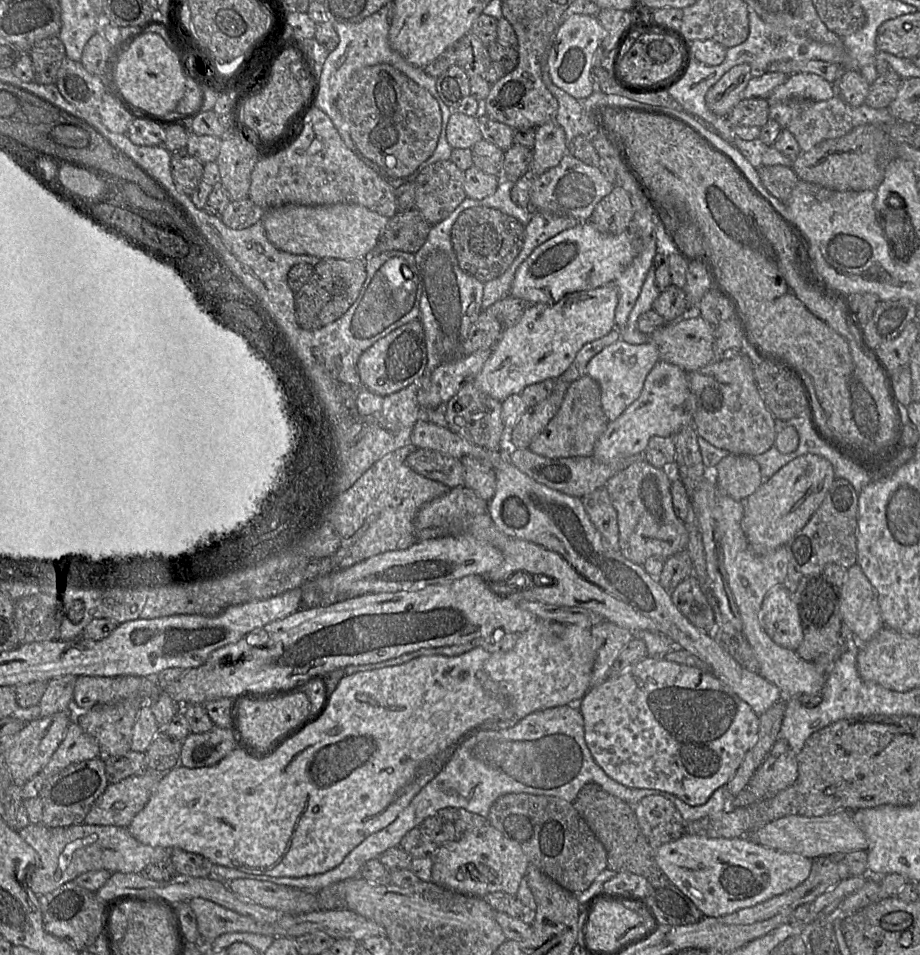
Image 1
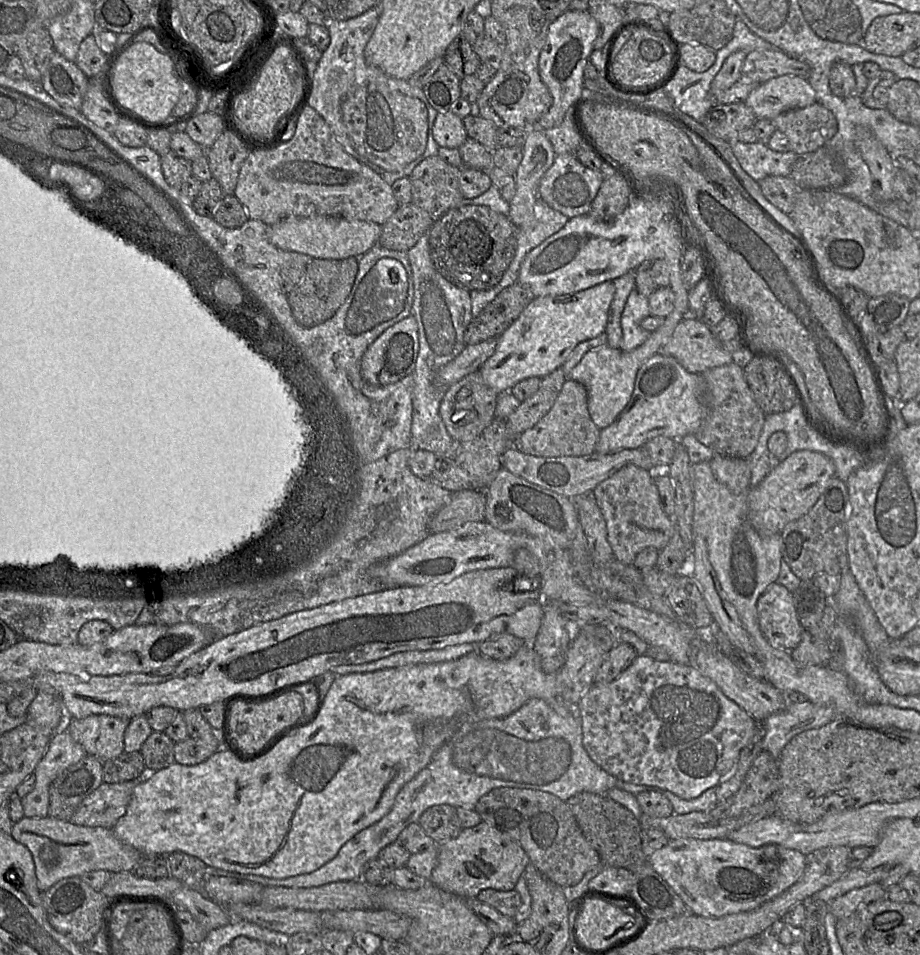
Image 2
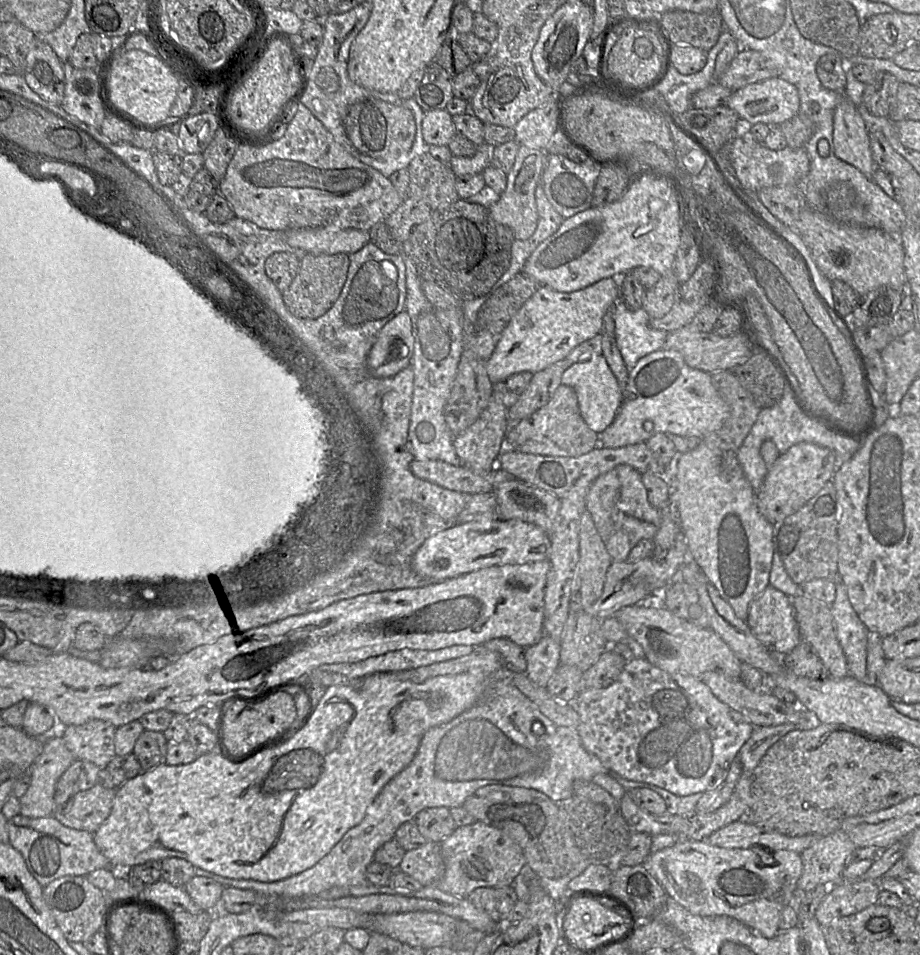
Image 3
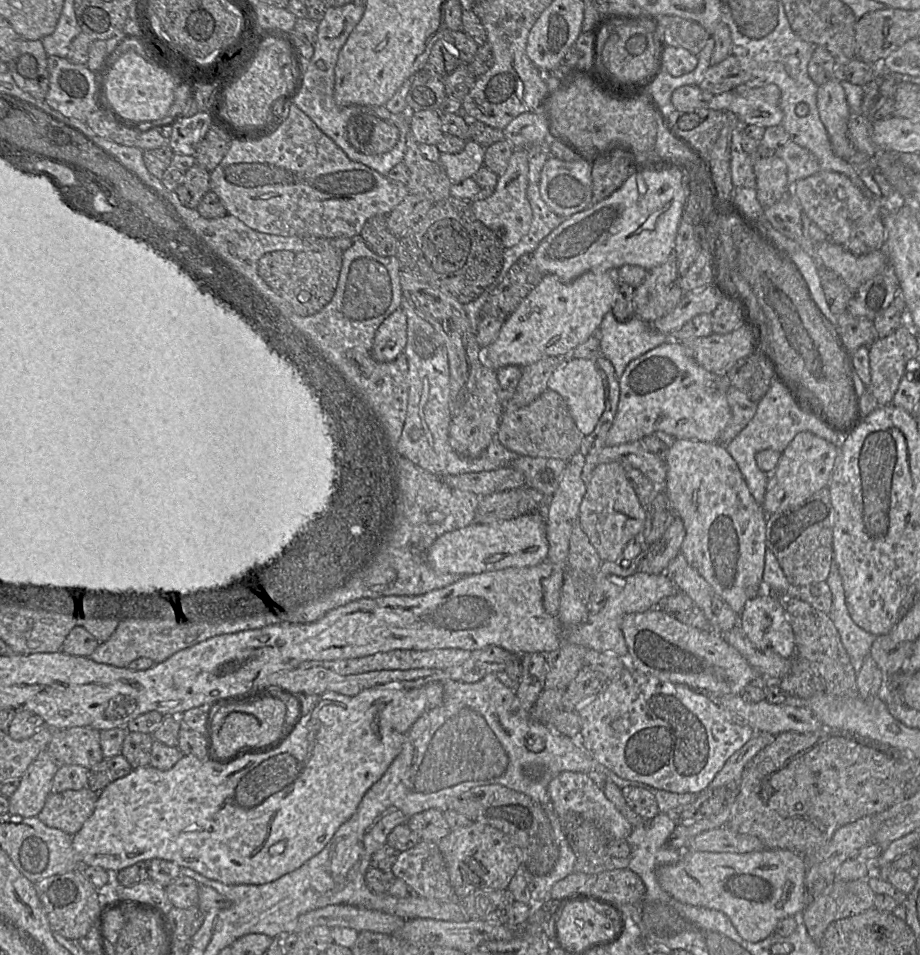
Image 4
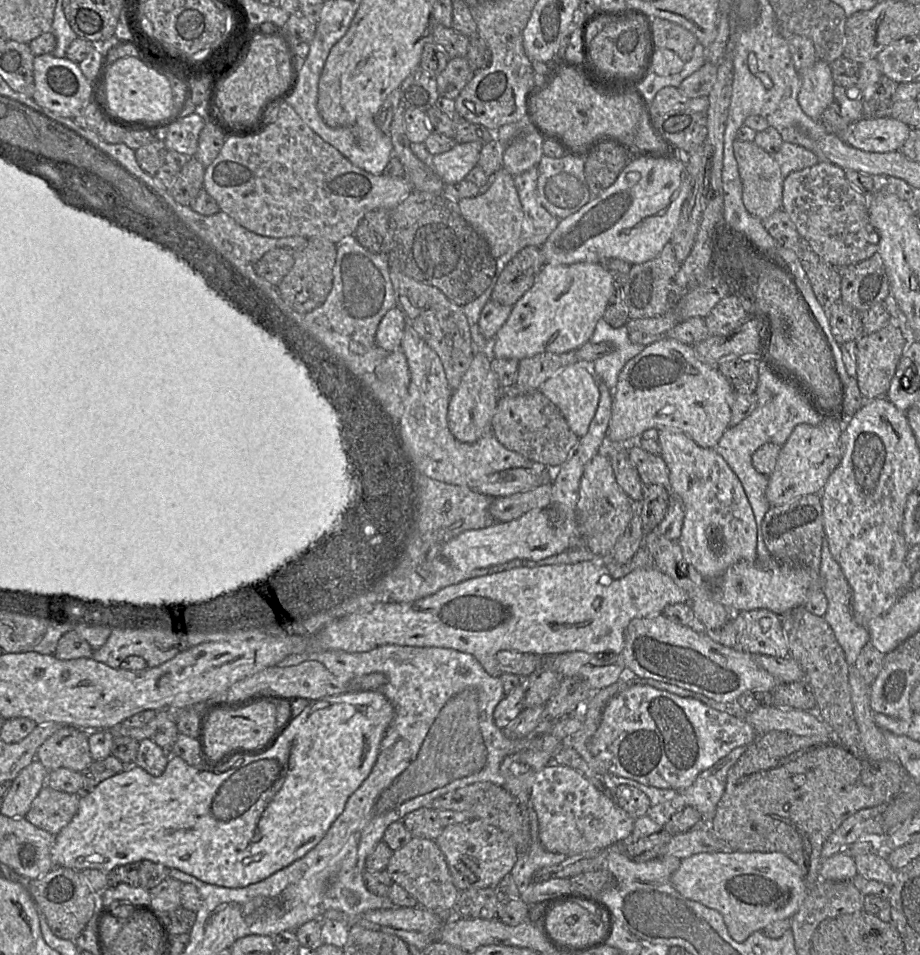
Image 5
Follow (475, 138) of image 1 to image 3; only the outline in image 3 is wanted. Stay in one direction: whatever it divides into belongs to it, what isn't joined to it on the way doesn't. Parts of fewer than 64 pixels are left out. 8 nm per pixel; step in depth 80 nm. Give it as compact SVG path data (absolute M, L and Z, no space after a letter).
M431 110L424 114L421 130L428 145L447 146L457 134L453 116L446 110Z

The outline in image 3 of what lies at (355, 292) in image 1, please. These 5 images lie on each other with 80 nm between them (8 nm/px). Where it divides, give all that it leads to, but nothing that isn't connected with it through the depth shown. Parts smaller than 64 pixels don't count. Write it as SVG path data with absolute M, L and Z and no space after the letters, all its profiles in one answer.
M306 253L291 285L282 293L289 311L298 318L315 319L324 315L338 299L347 279L349 255Z

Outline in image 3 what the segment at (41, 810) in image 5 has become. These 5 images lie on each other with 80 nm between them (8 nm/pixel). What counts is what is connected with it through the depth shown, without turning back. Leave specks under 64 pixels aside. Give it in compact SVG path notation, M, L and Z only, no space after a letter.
M99 784L72 796L53 817L66 827L94 833L112 810L116 789Z

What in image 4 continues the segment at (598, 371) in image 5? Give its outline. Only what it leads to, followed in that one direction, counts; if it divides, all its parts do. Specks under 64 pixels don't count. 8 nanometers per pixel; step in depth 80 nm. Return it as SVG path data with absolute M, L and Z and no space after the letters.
M611 310L603 317L596 334L601 356L613 364L618 379L633 359L669 340L669 335L654 329L651 323L635 315L619 322Z

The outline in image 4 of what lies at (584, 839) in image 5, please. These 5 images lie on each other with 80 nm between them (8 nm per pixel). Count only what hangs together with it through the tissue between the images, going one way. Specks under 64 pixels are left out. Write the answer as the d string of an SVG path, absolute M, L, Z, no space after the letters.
M565 771L556 776L548 786L550 796L549 810L556 816L577 813L593 821L614 840L626 839L634 828L616 808L602 789L585 773Z

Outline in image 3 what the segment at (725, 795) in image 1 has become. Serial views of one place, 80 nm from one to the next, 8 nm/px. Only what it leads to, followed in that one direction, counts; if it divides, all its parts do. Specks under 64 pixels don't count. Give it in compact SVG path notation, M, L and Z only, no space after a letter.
M497 681L489 688L488 695L472 708L424 734L411 763L383 787L364 819L348 830L314 866L275 882L230 879L217 874L213 880L225 888L252 890L276 898L316 895L333 887L363 885L366 868L374 860L377 849L393 840L402 824L412 821L425 809L461 807L479 788L494 784L534 789L560 803L574 795L575 781L593 781L597 774L609 775L627 791L647 788L658 793L671 815L693 816L703 794L678 796L653 784L621 777L586 750L578 728L556 725L509 681Z

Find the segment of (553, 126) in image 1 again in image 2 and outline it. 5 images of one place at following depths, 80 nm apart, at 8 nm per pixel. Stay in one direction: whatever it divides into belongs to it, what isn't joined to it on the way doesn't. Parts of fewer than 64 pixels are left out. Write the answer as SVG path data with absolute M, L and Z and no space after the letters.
M541 130L528 131L522 151L523 158L514 175L516 193L509 202L507 215L519 230L532 224L540 180L556 157L550 140Z

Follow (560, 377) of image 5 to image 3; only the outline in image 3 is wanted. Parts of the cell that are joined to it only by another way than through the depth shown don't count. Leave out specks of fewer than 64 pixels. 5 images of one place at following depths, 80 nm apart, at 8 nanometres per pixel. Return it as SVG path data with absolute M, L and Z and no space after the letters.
M603 354L587 355L573 363L563 372L561 384L575 390L581 416L591 430L599 434L614 421L623 402L623 389Z

